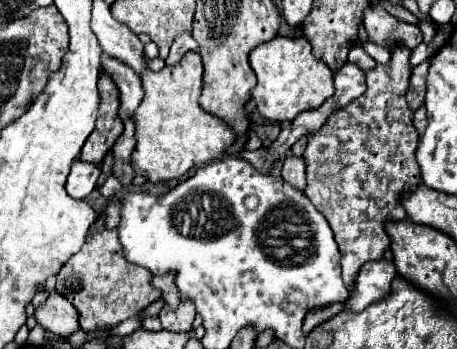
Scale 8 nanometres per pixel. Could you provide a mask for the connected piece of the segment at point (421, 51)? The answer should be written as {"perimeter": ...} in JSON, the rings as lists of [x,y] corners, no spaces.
{"perimeter":[[[420,44],[420,46],[416,46],[416,48],[412,50],[412,58],[410,58],[410,62],[412,62],[412,66],[418,66],[420,62],[428,60],[430,56],[432,56],[432,48],[430,48],[428,44]]]}

